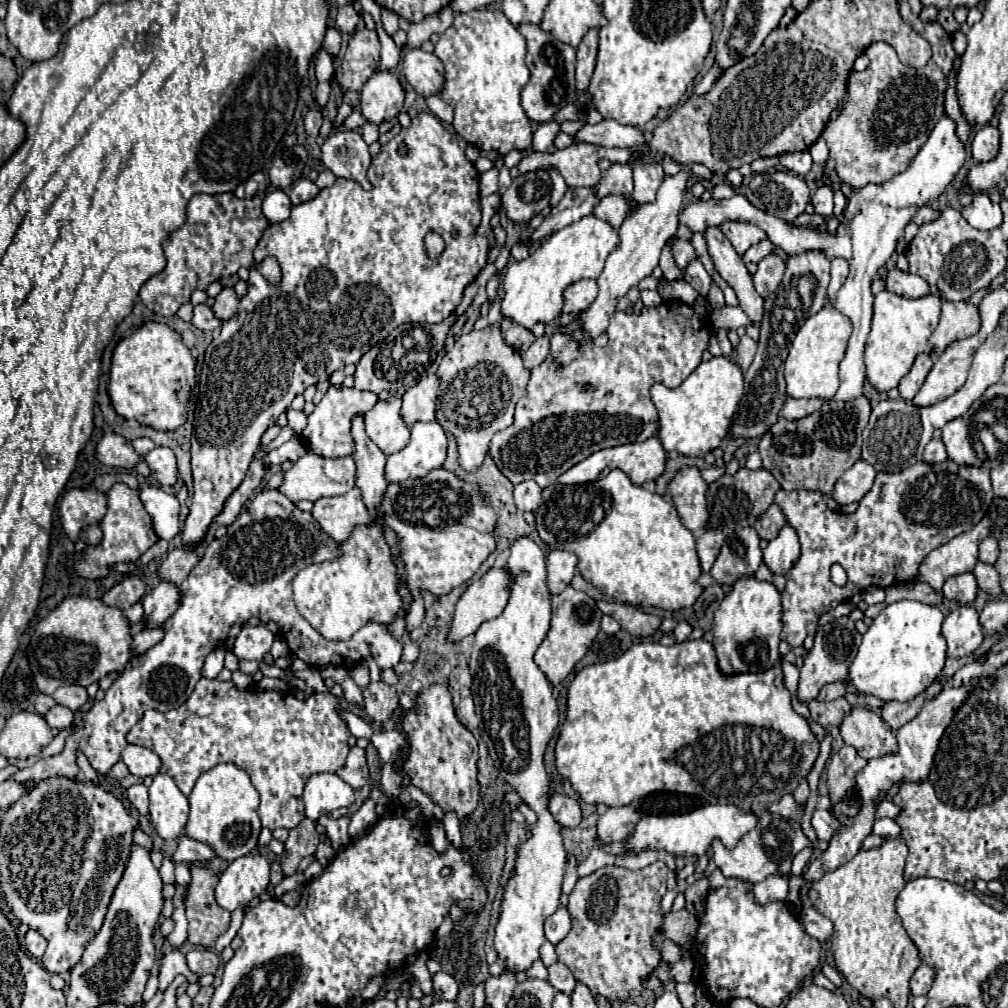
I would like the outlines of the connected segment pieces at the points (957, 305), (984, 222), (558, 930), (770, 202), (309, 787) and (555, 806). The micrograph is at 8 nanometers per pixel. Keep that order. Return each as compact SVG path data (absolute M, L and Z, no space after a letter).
M943 300L943 312L939 326L931 334L931 346L935 354L941 354L953 340L961 340L977 334L981 328L979 306L969 300L947 302Z
M975 192L973 202L969 206L961 206L961 214L977 230L991 230L1003 220L999 204L993 202L985 192Z
M559 906L555 914L545 920L545 936L551 944L557 944L571 930L571 916L565 906Z
M785 170L755 174L747 184L741 186L745 198L759 210L795 224L797 216L803 214L809 202L809 188L801 176Z
M335 772L311 774L311 778L305 782L305 816L313 822L317 822L319 816L329 814L337 808L351 806L353 800L353 788L347 782L343 782Z
M553 794L549 808L561 826L573 828L581 822L581 806L575 798L571 798L567 794Z

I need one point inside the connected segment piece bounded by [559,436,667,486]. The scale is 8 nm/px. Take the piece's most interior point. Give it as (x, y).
(643, 461)

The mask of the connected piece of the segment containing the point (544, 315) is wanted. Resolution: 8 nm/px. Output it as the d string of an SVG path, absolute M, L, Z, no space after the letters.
M595 214L583 216L579 222L553 232L527 260L515 262L507 268L503 278L505 294L501 300L501 314L525 328L531 328L535 322L555 320L563 308L563 288L581 278L597 280L603 272L607 256L617 246L619 232L607 220L601 220Z

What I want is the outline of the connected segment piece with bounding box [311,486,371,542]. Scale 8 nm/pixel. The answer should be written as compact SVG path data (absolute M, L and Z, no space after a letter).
M357 486L351 488L343 496L315 500L311 516L337 542L347 540L347 536L351 534L351 528L355 528L355 524L371 522L367 506L363 504L363 498L361 498L361 490Z

